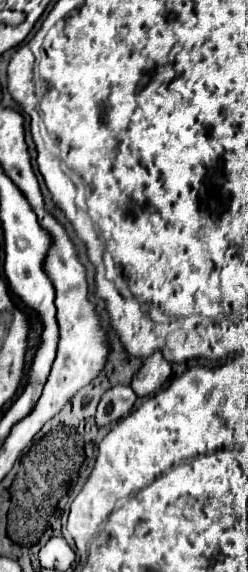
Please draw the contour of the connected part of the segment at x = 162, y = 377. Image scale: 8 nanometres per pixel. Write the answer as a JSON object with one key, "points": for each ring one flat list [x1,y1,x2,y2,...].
{"points":[[156,352,156,356,148,358,142,364,142,368,134,374,130,386,136,392,136,396,150,396,164,386,170,374,172,374,170,364,160,356,160,352]]}

